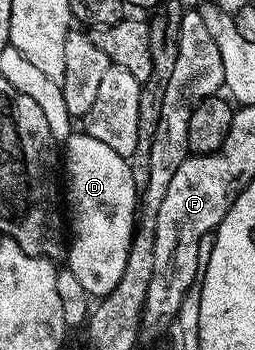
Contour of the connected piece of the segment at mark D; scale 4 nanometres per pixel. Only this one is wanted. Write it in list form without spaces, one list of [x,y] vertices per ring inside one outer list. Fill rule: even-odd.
[[[73,133],[62,147],[62,171],[68,174],[66,207],[72,210],[70,242],[66,247],[67,270],[78,277],[88,296],[109,295],[113,282],[126,269],[126,257],[138,223],[138,188],[129,160],[114,153],[110,145],[102,145],[98,137]]]

